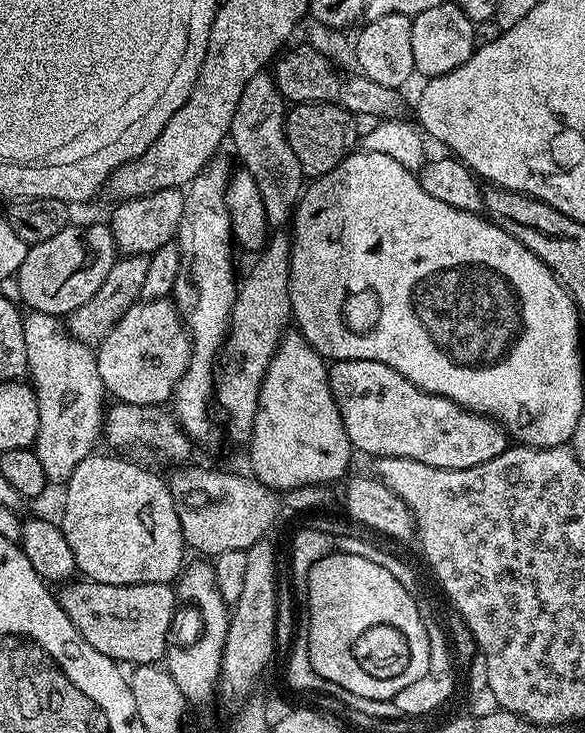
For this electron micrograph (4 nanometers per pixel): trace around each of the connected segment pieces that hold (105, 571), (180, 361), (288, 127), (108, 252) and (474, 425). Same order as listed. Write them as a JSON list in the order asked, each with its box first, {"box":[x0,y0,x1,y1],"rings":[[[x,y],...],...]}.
[{"box":[58,455,186,584],"rings":[[[100,455],[78,462],[63,489],[64,517],[59,517],[58,523],[70,550],[74,550],[77,569],[87,579],[103,584],[172,584],[185,565],[186,545],[169,485],[128,460]]]},{"box":[95,298,192,408],"rings":[[[168,298],[132,304],[95,349],[105,393],[113,401],[143,408],[164,406],[173,399],[191,353],[192,337],[175,303]]]},{"box":[284,104,358,178],"rings":[[[292,104],[284,118],[284,129],[290,150],[294,150],[298,166],[308,178],[330,174],[358,144],[354,116],[336,104]]]},{"box":[14,223,118,317],"rings":[[[107,223],[92,224],[85,232],[75,226],[66,227],[54,234],[54,238],[46,238],[46,242],[29,247],[14,277],[19,299],[22,304],[24,299],[25,309],[67,317],[68,313],[78,310],[82,302],[90,302],[90,298],[98,294],[117,259],[118,249]]]},{"box":[328,360,510,470],"rings":[[[337,360],[328,369],[328,381],[342,422],[346,426],[346,434],[357,453],[365,452],[371,458],[410,458],[414,462],[426,462],[426,466],[462,470],[490,462],[490,458],[498,458],[498,454],[510,447],[510,437],[499,420],[469,412],[467,408],[441,396],[431,396],[429,392],[423,392],[414,386],[414,382],[402,378],[398,370],[382,362]]]}]

